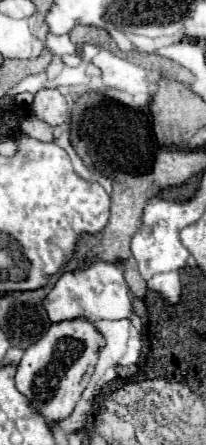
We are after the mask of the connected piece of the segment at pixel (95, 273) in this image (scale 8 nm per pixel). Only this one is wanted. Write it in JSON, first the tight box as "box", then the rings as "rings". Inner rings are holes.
{"box":[42,262,147,334],"rings":[[[88,262],[84,268],[62,274],[50,294],[44,298],[42,306],[48,312],[48,320],[52,324],[72,318],[84,318],[88,322],[128,318],[140,333],[144,330],[147,334],[141,319],[132,312],[128,284],[124,280],[124,266],[120,266],[120,262]],[[100,278],[104,278],[104,298],[100,298]]]}

